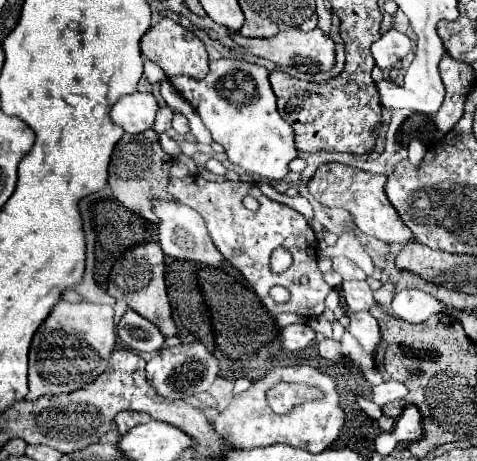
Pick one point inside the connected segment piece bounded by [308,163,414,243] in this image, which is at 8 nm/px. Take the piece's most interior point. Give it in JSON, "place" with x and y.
{"place":[362,194]}

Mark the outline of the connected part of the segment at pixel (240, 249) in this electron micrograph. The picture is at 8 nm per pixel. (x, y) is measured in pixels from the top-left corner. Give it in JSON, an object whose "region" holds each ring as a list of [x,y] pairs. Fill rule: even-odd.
{"region":[[[188,175],[182,179],[170,179],[168,193],[174,195],[180,203],[196,209],[202,215],[218,251],[226,257],[228,263],[232,263],[250,281],[260,301],[272,315],[280,315],[280,313],[296,313],[302,317],[322,315],[324,299],[332,291],[332,287],[324,281],[322,271],[318,269],[318,263],[316,263],[318,241],[312,227],[304,219],[304,215],[300,215],[298,211],[282,203],[276,203],[264,197],[258,187],[252,187],[242,181],[240,183],[234,183],[234,181],[212,183],[212,181],[202,179],[200,175]],[[246,195],[258,199],[260,203],[258,211],[250,211],[244,207],[242,197]],[[280,245],[292,253],[294,263],[288,271],[276,275],[270,271],[270,253]],[[272,285],[286,287],[292,293],[292,303],[272,301],[272,297],[268,295]]]}

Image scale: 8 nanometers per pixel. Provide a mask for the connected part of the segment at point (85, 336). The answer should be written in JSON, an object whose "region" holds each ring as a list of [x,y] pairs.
{"region":[[[60,301],[46,325],[38,329],[30,347],[30,371],[28,385],[30,393],[26,399],[38,399],[46,393],[60,395],[82,389],[92,383],[104,369],[108,367],[110,353],[116,345],[116,325],[114,325],[114,309],[110,305],[96,303],[68,303]]]}

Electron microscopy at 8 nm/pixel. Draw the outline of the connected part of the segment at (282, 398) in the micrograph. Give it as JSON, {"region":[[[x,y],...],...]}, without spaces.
{"region":[[[278,383],[268,391],[268,405],[272,407],[272,411],[278,411],[278,413],[286,413],[294,405],[300,405],[310,399],[320,399],[320,391],[316,387],[298,385],[298,383],[296,385]]]}

